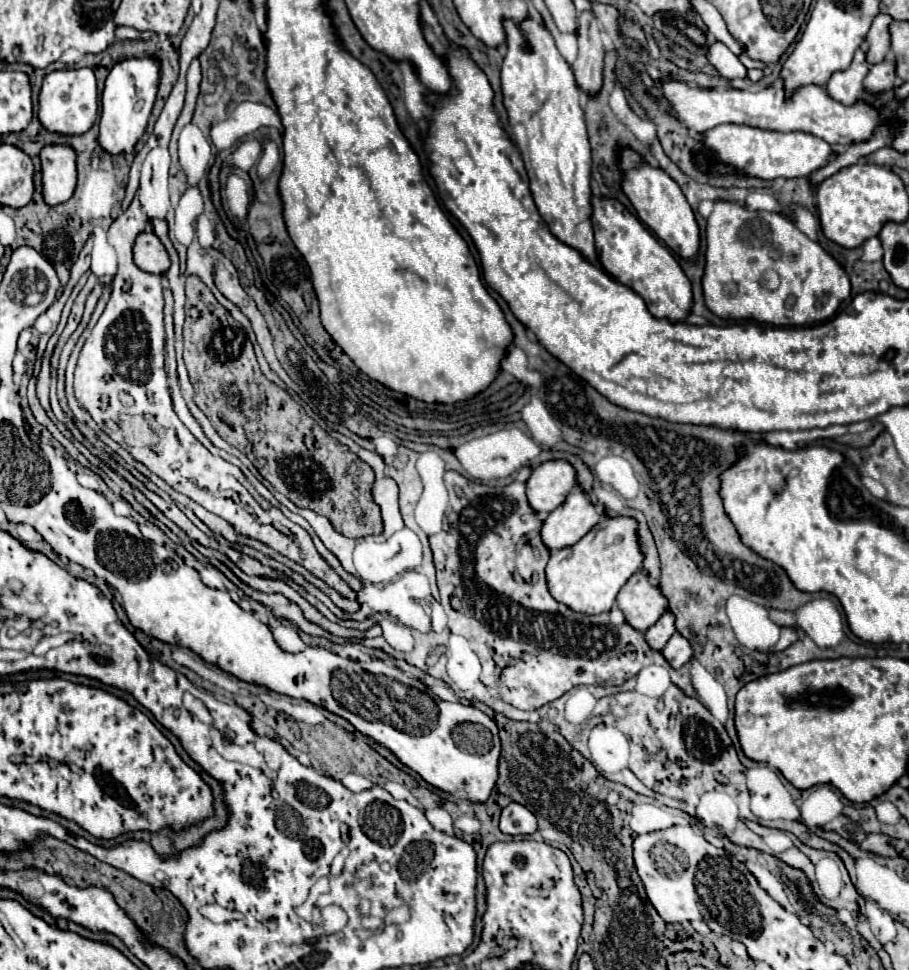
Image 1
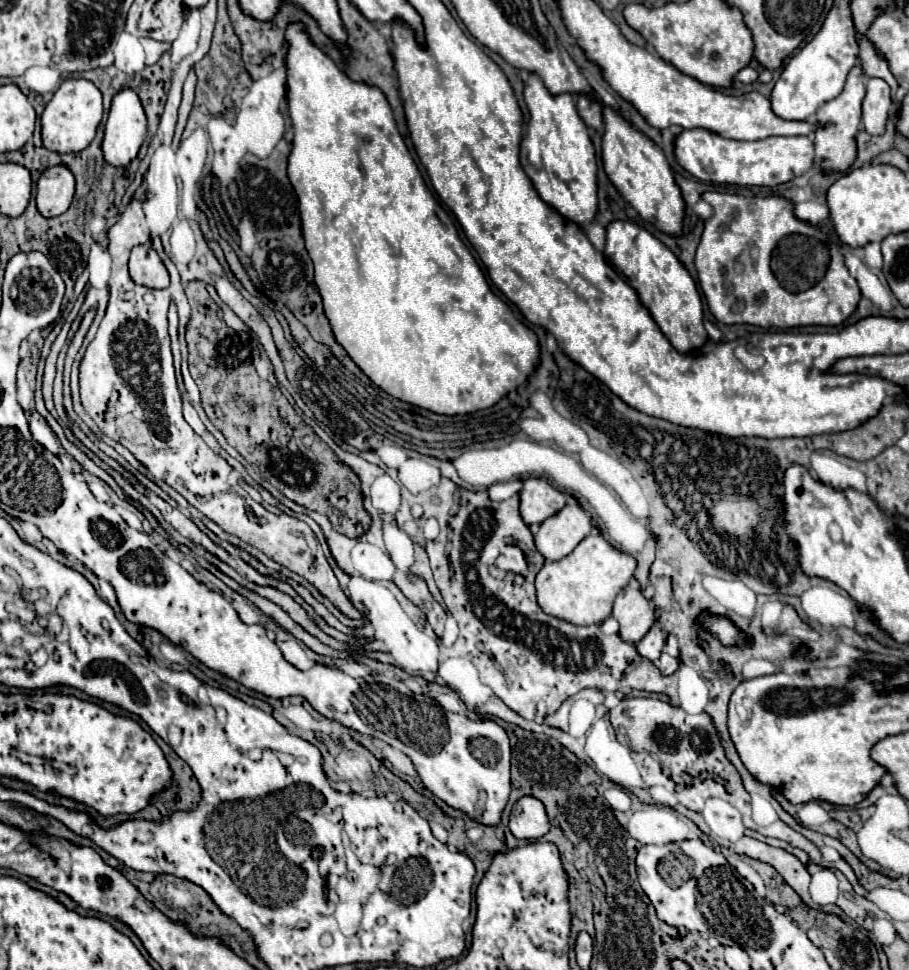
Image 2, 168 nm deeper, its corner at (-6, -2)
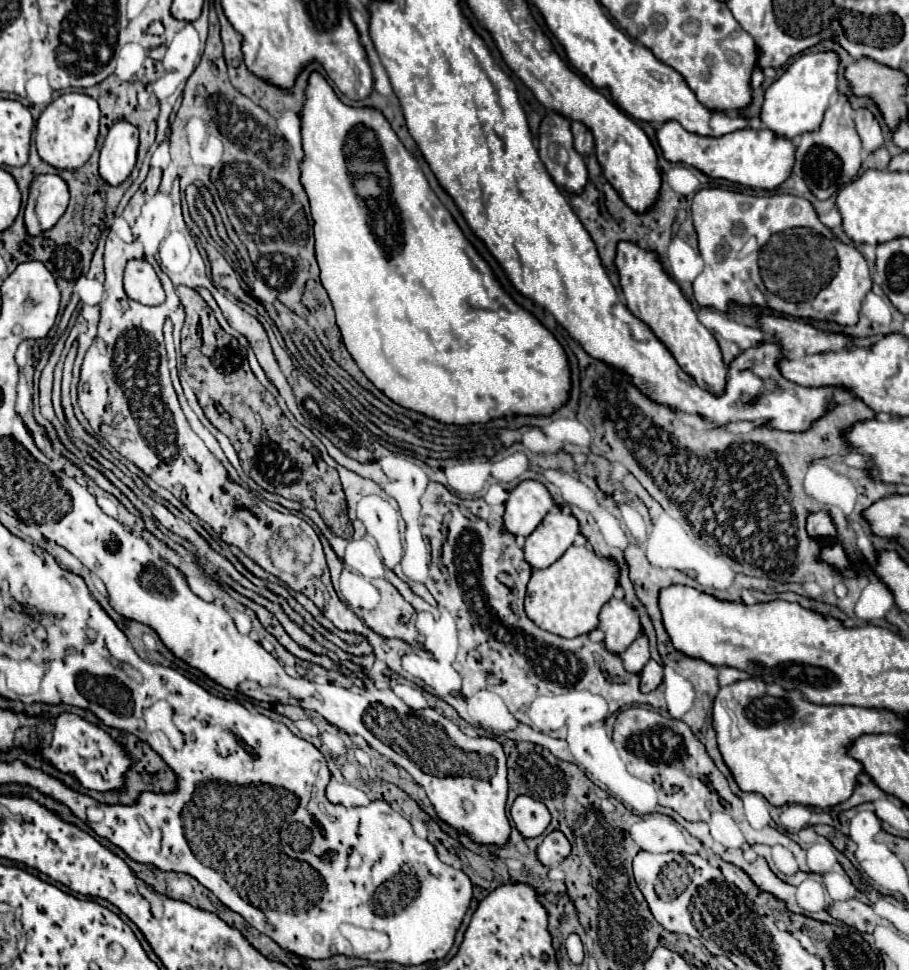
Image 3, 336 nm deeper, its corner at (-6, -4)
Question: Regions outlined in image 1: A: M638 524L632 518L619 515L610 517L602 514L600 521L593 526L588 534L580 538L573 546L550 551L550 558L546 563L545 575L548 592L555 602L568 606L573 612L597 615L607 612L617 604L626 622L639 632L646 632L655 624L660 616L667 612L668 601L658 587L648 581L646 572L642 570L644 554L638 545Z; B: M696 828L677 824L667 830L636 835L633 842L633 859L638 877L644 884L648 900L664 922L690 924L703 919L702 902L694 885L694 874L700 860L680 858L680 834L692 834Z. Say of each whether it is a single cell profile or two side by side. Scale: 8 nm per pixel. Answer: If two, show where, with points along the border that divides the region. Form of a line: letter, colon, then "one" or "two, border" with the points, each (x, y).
A: two, border (641, 570), (636, 571), (621, 586), (615, 595), (615, 603)
B: one

